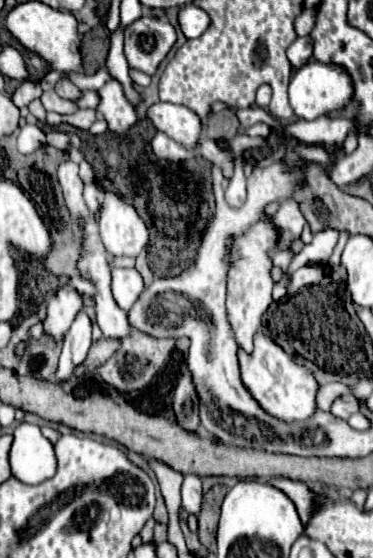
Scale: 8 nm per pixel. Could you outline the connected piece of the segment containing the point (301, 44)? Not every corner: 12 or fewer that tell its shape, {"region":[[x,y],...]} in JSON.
{"region":[[298,37],[288,47],[288,59],[300,69],[312,57],[312,39]]}

